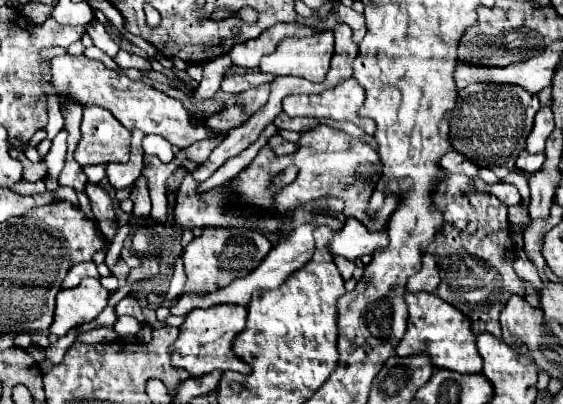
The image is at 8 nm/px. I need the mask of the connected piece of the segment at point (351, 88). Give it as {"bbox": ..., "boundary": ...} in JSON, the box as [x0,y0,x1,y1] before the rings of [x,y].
{"bbox":[283,79,375,135],"boundary":[[[355,79],[341,81],[335,89],[323,91],[319,95],[291,95],[283,99],[283,111],[289,117],[313,117],[313,119],[333,119],[351,121],[359,125],[367,135],[375,133],[375,123],[361,119],[359,109],[363,105],[363,87]]]}

